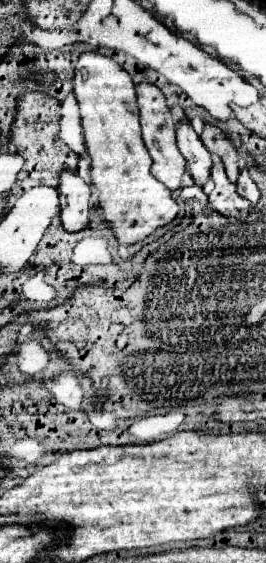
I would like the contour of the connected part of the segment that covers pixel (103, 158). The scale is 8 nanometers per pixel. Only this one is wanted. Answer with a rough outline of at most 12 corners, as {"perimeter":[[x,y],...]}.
{"perimeter":[[82,52],[74,92],[92,186],[120,244],[178,214],[150,172],[134,82]]}

